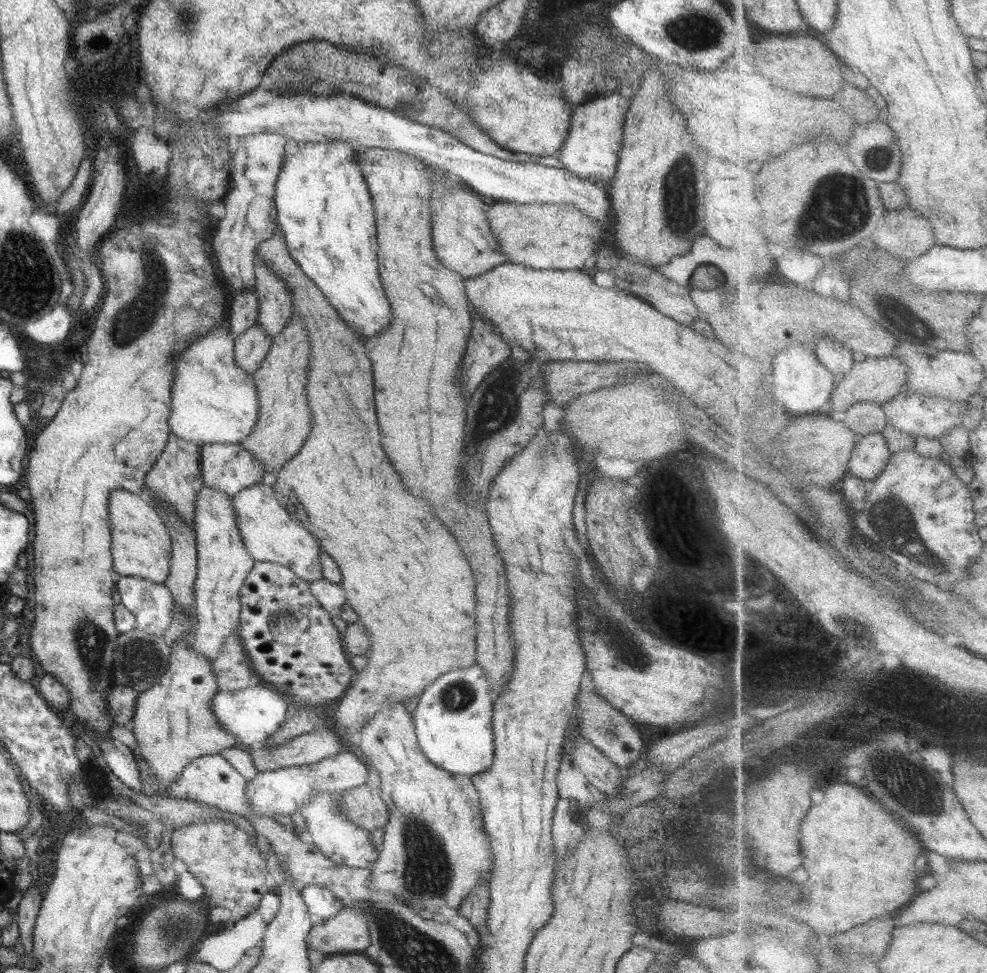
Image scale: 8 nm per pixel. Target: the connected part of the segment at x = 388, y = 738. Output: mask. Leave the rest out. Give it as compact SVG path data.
M402 701L389 702L385 707L382 707L360 730L359 735L356 738L360 747L360 752L363 754L362 759L367 762L370 761L370 765L374 767L372 769L374 776L374 783L377 783L380 790L380 797L382 801L386 803L390 818L388 824L384 826L384 842L383 849L378 853L378 858L375 860L373 867L371 868L371 881L373 889L380 891L381 893L392 893L392 896L396 896L398 900L404 900L416 914L419 914L421 910L425 909L430 913L439 914L440 908L450 908L452 910L459 910L464 902L464 898L469 897L469 892L473 891L473 888L478 883L488 884L491 877L491 870L493 867L493 856L490 846L490 838L486 831L484 831L484 820L482 819L482 811L480 804L480 796L476 791L474 785L472 785L471 778L468 776L462 776L460 774L450 774L446 770L442 770L432 764L431 761L424 756L420 746L418 745L417 734L414 728L414 719L406 705Z

